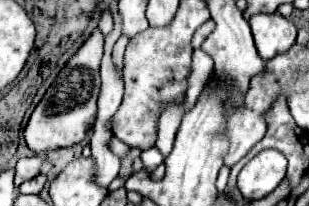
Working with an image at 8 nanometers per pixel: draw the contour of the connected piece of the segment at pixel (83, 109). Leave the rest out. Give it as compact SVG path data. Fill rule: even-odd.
M95 30L89 40L77 50L69 64L55 78L53 86L45 92L39 106L33 110L25 126L25 142L35 154L45 154L57 148L69 148L83 142L89 134L89 120L97 116L97 96L101 88L99 64L103 58L103 34Z

